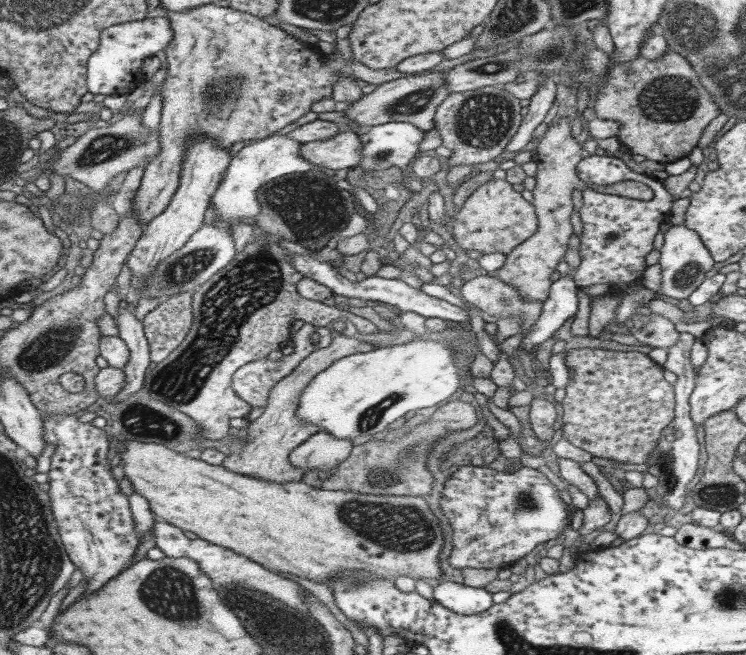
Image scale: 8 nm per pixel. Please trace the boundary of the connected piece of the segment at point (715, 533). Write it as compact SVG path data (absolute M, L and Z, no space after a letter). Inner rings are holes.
M694 523L684 524L673 538L681 546L696 551L724 547L729 539L717 528L704 527Z

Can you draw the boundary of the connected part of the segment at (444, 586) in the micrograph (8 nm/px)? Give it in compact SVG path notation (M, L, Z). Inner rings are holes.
M445 581L434 586L433 590L435 601L456 613L474 615L493 605L492 593L484 587L475 588Z

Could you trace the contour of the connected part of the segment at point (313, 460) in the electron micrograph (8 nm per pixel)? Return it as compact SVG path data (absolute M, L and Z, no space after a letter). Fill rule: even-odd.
M318 431L290 453L290 463L307 472L318 468L322 471L338 468L353 450L350 439L338 439L326 431Z

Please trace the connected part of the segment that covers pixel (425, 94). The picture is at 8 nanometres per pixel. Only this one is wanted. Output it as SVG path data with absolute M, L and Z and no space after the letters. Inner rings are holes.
M444 70L443 72L423 72L380 84L372 94L365 95L360 101L352 104L353 106L345 111L344 114L350 118L351 121L355 121L360 128L400 121L412 123L422 130L429 131L434 127L436 109L438 109L438 106L451 94L447 86L447 80L444 80L444 76L446 76L448 72L449 70Z

